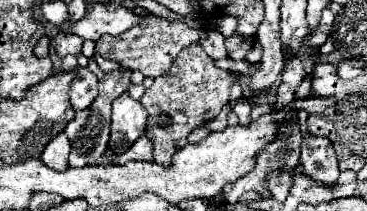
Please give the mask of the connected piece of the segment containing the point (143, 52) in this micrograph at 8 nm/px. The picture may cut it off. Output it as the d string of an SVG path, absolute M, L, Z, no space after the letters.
M145 17L145 21L149 21L149 25L139 25L137 29L129 29L119 37L109 37L109 35L101 37L97 41L95 51L101 57L119 63L125 69L141 71L147 77L161 77L169 73L173 59L179 55L179 51L201 37L201 31L191 29L179 21L169 21L163 17Z

